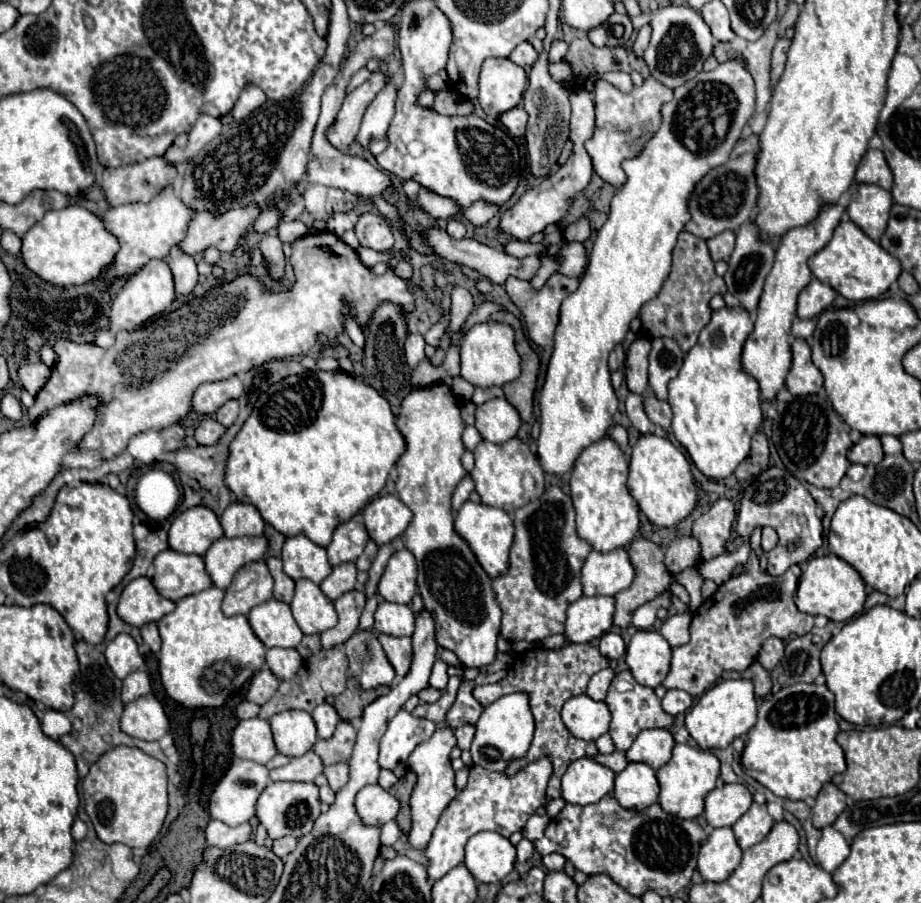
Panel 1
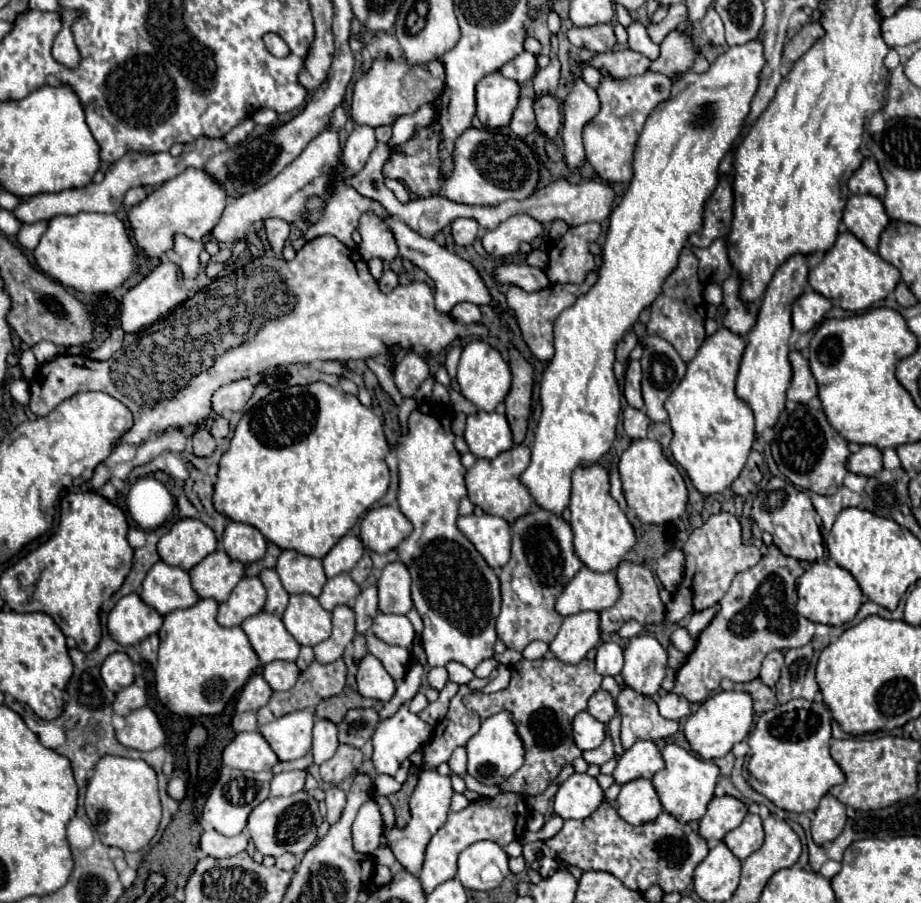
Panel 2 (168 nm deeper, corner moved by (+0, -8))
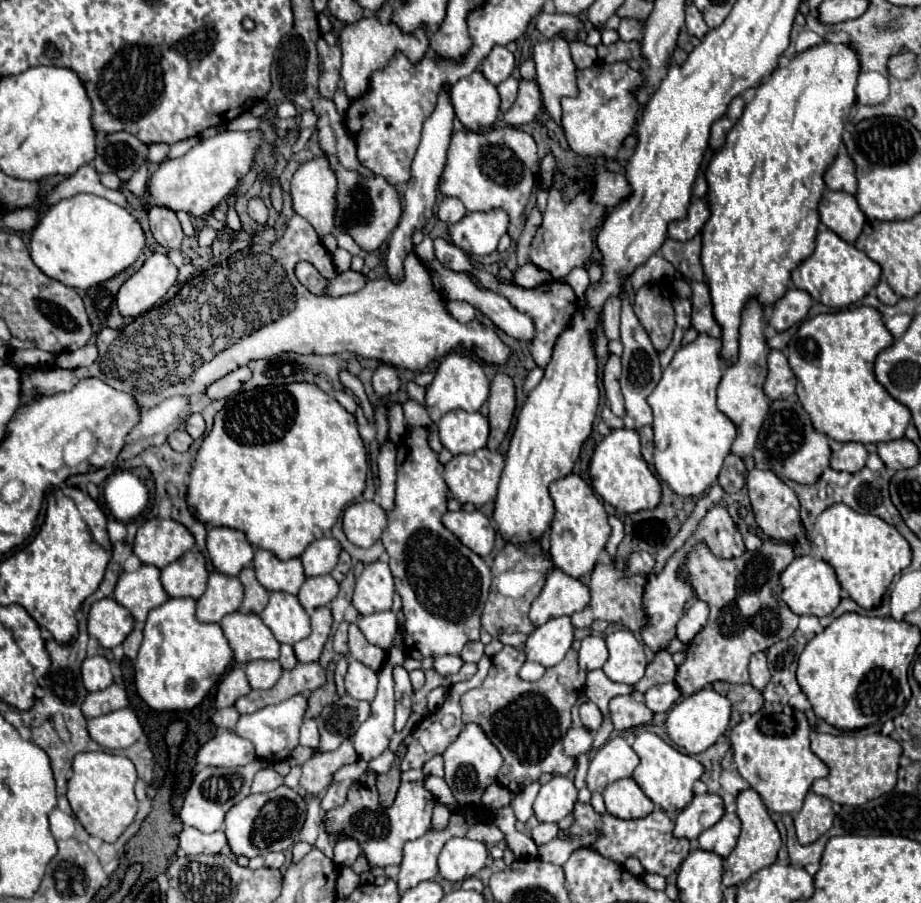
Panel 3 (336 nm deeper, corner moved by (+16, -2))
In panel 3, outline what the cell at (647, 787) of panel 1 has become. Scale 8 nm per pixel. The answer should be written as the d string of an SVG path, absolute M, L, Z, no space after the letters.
M618 779L604 789L606 811L620 819L640 819L652 813L654 803L644 795L634 779Z

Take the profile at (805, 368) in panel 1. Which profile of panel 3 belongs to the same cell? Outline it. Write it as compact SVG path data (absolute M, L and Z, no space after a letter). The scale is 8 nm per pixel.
M772 349L768 355L768 377L764 381L764 393L770 399L788 399L794 395L796 383L796 375L788 365L786 355L778 349Z

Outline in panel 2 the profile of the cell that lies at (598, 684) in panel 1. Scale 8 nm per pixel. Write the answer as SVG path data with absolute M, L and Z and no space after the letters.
M598 689L598 691L590 697L590 701L588 701L588 713L590 713L592 717L596 717L598 721L608 723L608 721L614 717L614 713L616 713L612 695L610 695L608 691L604 691L604 689Z

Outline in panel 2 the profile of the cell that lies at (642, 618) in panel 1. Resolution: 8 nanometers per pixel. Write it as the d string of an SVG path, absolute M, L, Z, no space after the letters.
M626 621L626 623L622 625L622 629L618 631L618 635L624 637L624 639L630 639L630 637L640 635L642 631L644 631L644 625L642 625L642 623L638 623L638 621Z

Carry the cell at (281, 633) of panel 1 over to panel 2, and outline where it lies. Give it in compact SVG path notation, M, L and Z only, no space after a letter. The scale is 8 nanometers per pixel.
M260 611L258 615L248 617L242 623L242 629L248 635L252 649L260 657L262 665L276 659L296 661L300 653L300 643L288 633L278 615Z

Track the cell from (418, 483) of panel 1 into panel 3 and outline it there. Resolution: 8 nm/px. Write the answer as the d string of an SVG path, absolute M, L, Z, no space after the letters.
M418 427L408 431L398 445L398 481L396 481L396 507L388 513L388 527L382 543L390 555L390 569L394 575L396 591L402 597L402 611L406 615L406 635L420 651L422 657L460 655L468 641L480 639L480 615L488 599L492 573L482 557L462 545L440 521L448 511L448 485L442 479L444 467L438 463L438 453L428 447L426 429Z

